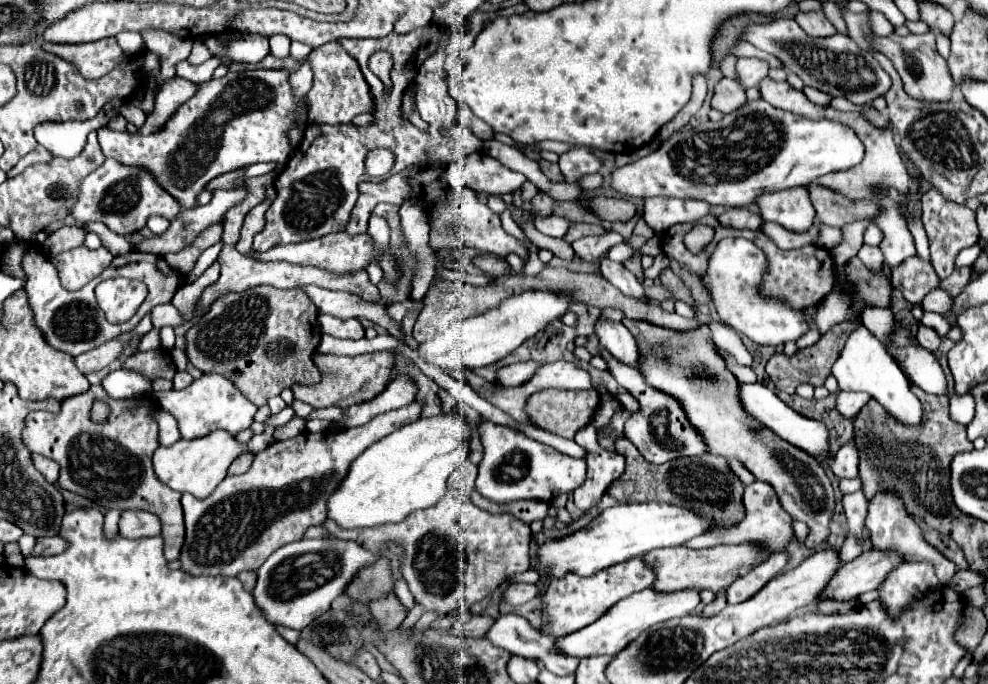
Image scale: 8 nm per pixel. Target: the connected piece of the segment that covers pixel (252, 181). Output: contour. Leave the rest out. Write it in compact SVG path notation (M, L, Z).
M262 175L262 177L250 177L246 181L246 197L230 207L222 221L224 221L224 235L222 235L222 241L224 241L224 247L220 251L220 257L218 257L218 263L222 265L222 273L220 273L220 279L210 285L204 293L202 293L202 299L198 301L202 311L206 313L208 311L208 305L212 305L212 297L216 297L216 293L228 293L228 291L244 291L248 287L256 287L256 285L272 285L272 287L280 287L280 289L294 289L294 287L302 287L302 285L316 285L316 287L324 287L324 289L338 289L338 291L348 291L348 293L354 293L354 295L360 295L362 299L366 301L372 301L372 303L378 303L380 299L380 293L376 289L376 285L370 283L368 279L368 273L362 269L362 271L356 271L356 273L346 273L346 275L336 275L336 273L328 273L326 269L318 269L318 267L312 267L312 265L296 265L296 263L288 263L288 261L256 261L256 259L250 259L250 257L244 257L242 253L236 251L236 243L238 243L238 237L240 237L240 225L246 217L246 213L258 205L264 197L266 197L266 185L272 185L276 179L276 175Z

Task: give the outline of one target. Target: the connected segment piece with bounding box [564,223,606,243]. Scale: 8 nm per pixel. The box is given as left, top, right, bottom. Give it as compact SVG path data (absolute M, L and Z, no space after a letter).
M572 223L568 227L568 233L566 233L566 241L572 243L576 241L578 237L584 237L584 235L596 235L596 233L604 233L606 229L602 225L588 225L588 223Z

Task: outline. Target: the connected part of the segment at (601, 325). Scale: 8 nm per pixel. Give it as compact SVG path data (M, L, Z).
M598 319L594 323L594 335L598 337L600 345L606 347L616 359L624 361L626 365L636 365L640 357L636 341L622 323L614 323L610 319Z

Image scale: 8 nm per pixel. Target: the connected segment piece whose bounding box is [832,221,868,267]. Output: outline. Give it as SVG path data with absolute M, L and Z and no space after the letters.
M856 221L852 225L846 225L842 229L842 243L832 251L832 259L834 263L840 267L840 265L846 265L846 261L850 257L856 257L858 249L862 247L862 233L866 229L868 221Z

